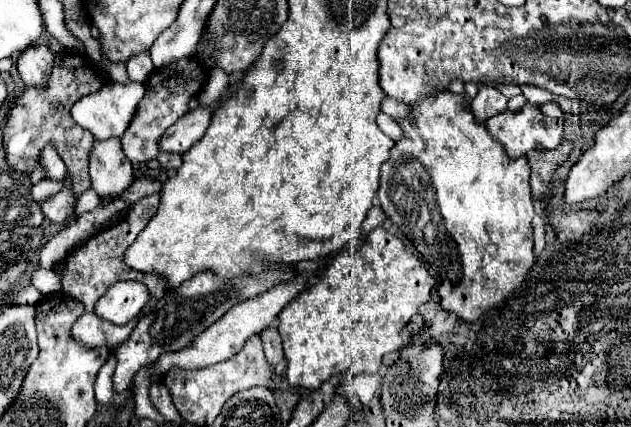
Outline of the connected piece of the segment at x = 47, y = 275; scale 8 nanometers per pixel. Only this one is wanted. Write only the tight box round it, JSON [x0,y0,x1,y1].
[32,266,62,294]

